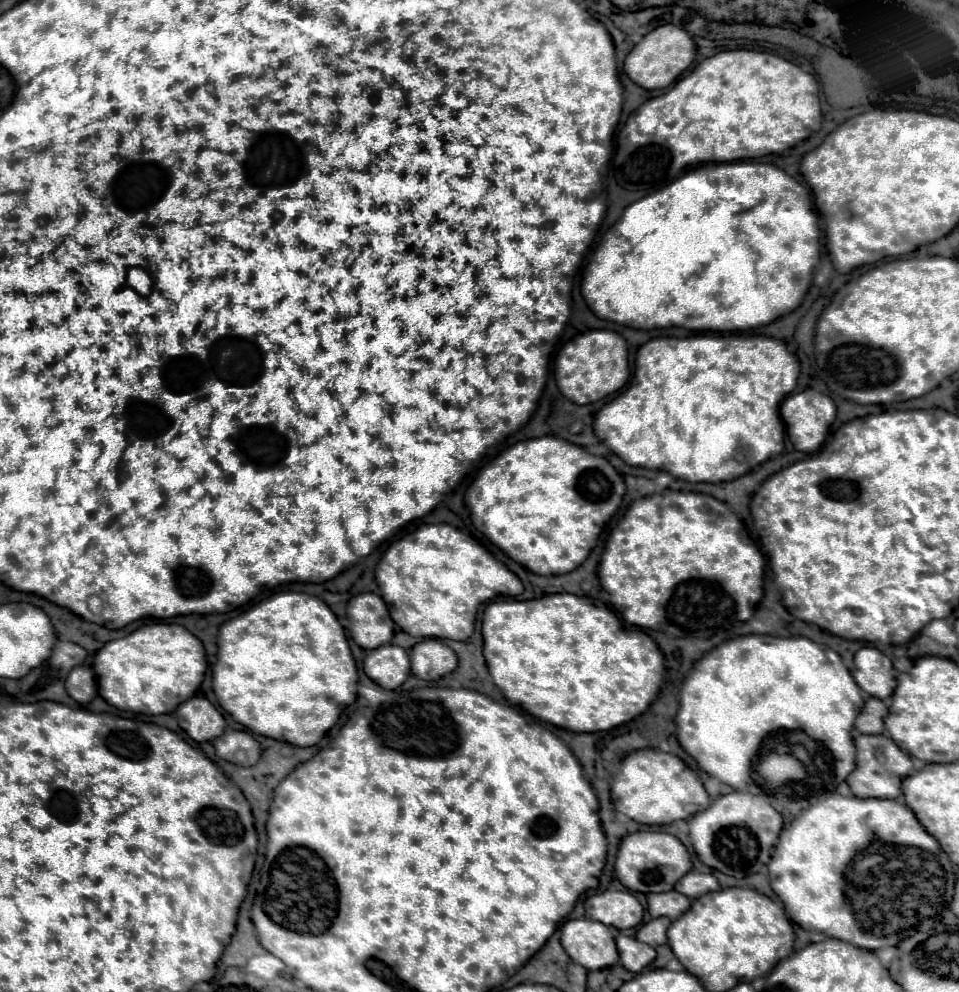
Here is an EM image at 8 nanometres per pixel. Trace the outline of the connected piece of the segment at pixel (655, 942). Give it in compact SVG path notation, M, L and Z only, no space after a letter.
M657 917L657 919L651 919L649 923L641 925L639 931L637 931L637 939L651 945L651 947L659 947L663 943L667 943L667 929L669 929L671 921L667 917Z

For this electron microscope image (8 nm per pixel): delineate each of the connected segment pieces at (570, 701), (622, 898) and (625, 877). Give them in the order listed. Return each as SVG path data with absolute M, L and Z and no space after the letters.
M551 593L551 595L543 595L539 599L531 599L531 601L493 601L485 607L483 613L483 655L489 667L489 673L495 681L495 685L503 691L503 695L513 703L519 705L521 709L525 709L527 713L531 713L533 717L553 723L557 727L575 731L575 733L597 733L597 731L607 731L613 729L621 723L627 723L631 719L635 719L637 715L641 715L651 701L657 697L659 687L661 687L661 679L663 679L663 653L659 651L657 643L643 631L627 627L623 621L619 621L619 617L609 611L603 603L591 599L591 597L571 595L571 593Z
M603 891L585 899L585 915L621 931L641 925L643 907L629 891Z
M637 831L627 835L619 845L615 875L629 891L641 891L641 893L671 891L675 883L689 871L691 871L691 857L685 845L675 835L661 831Z

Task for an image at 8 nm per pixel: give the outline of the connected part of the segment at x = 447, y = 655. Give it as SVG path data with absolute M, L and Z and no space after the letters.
M425 639L411 651L411 671L419 679L437 681L457 667L457 655L439 639Z

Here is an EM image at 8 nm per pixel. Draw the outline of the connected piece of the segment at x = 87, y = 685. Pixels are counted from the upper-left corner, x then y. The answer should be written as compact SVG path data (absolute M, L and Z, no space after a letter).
M75 667L69 673L67 681L65 681L65 689L67 689L69 697L73 697L77 703L87 705L97 695L97 683L95 683L93 669L89 669L89 667Z

